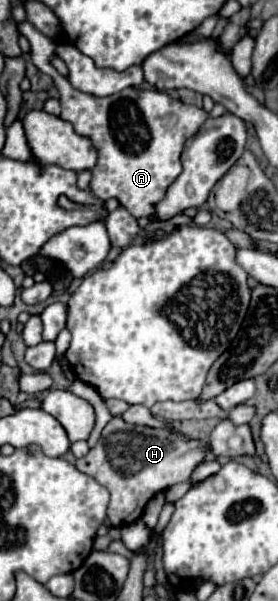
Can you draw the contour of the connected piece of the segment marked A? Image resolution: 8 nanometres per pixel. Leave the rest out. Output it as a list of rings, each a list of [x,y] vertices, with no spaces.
[[[19,22],[17,28],[31,44],[33,64],[53,78],[59,92],[61,118],[71,122],[79,136],[91,138],[99,154],[97,164],[91,170],[91,192],[101,200],[119,200],[119,204],[135,218],[147,218],[153,214],[155,204],[163,198],[169,184],[181,174],[181,152],[185,140],[197,134],[209,114],[203,108],[173,100],[169,94],[159,90],[125,88],[123,92],[105,98],[79,92],[47,62],[55,56],[53,40],[45,38],[29,22]]]

